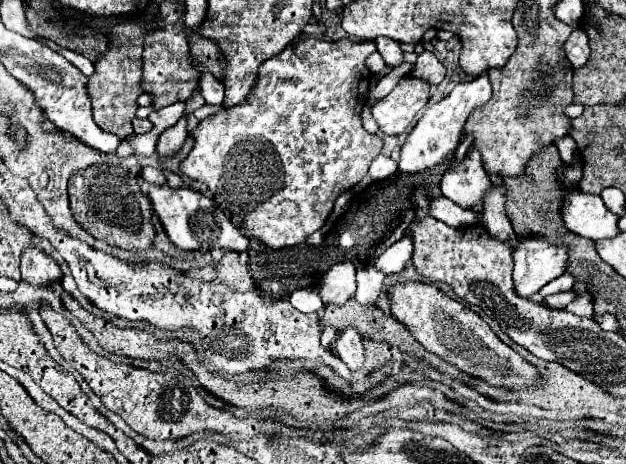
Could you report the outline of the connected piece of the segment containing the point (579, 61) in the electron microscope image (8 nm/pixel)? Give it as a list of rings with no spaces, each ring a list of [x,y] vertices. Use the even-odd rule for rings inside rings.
[[[574,29],[572,35],[568,37],[566,45],[564,45],[564,51],[566,51],[566,59],[570,61],[570,65],[574,69],[582,67],[588,61],[588,55],[590,55],[588,35],[582,29]]]

